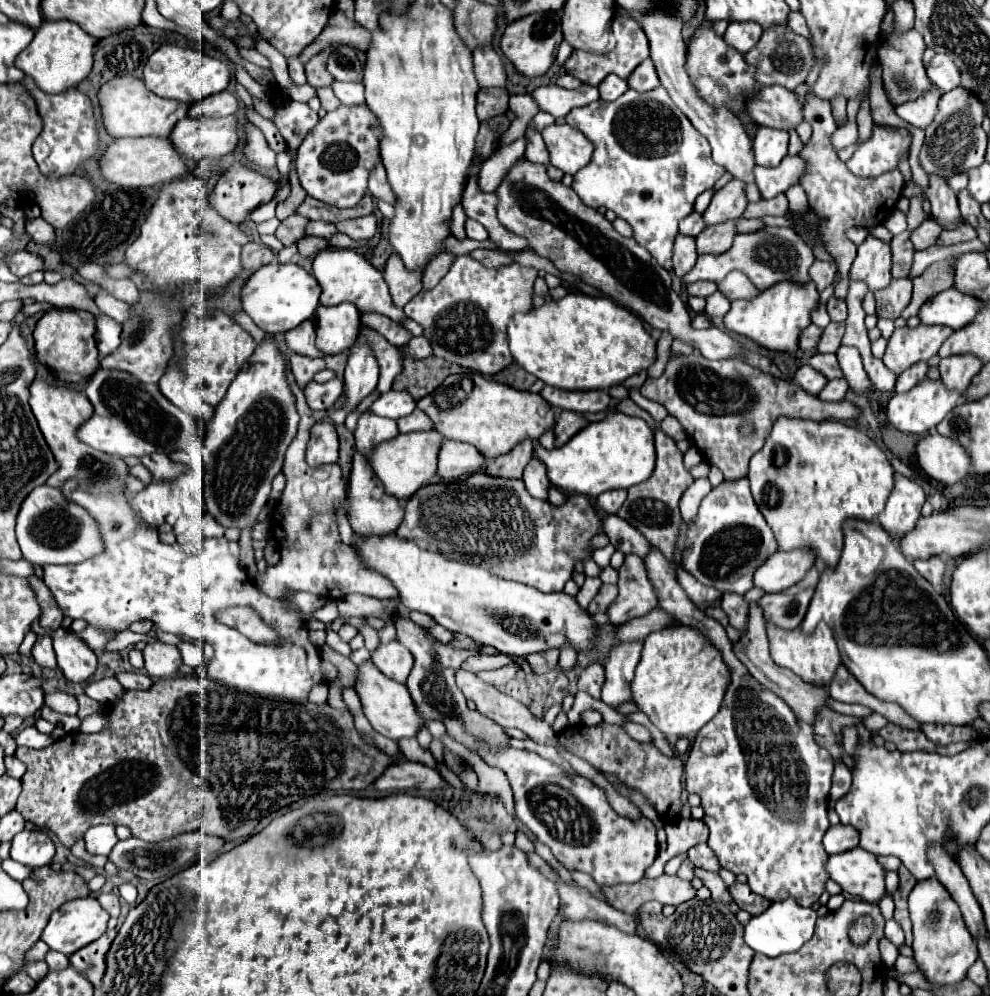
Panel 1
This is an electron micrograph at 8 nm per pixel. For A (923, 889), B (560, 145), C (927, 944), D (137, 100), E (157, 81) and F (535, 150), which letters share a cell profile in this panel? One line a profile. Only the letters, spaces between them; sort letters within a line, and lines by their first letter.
A C
B
D
E
F

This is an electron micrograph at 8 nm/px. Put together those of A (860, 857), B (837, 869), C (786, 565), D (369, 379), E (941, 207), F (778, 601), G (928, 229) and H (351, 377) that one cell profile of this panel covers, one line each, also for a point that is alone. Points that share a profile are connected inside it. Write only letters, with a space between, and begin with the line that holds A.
A B
C
D H
E
F
G

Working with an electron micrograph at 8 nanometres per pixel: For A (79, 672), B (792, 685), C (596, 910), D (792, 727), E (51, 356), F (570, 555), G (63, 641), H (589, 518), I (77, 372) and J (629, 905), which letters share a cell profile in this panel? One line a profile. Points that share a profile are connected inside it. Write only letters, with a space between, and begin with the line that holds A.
A G
B
C
D
E I
F H
J

